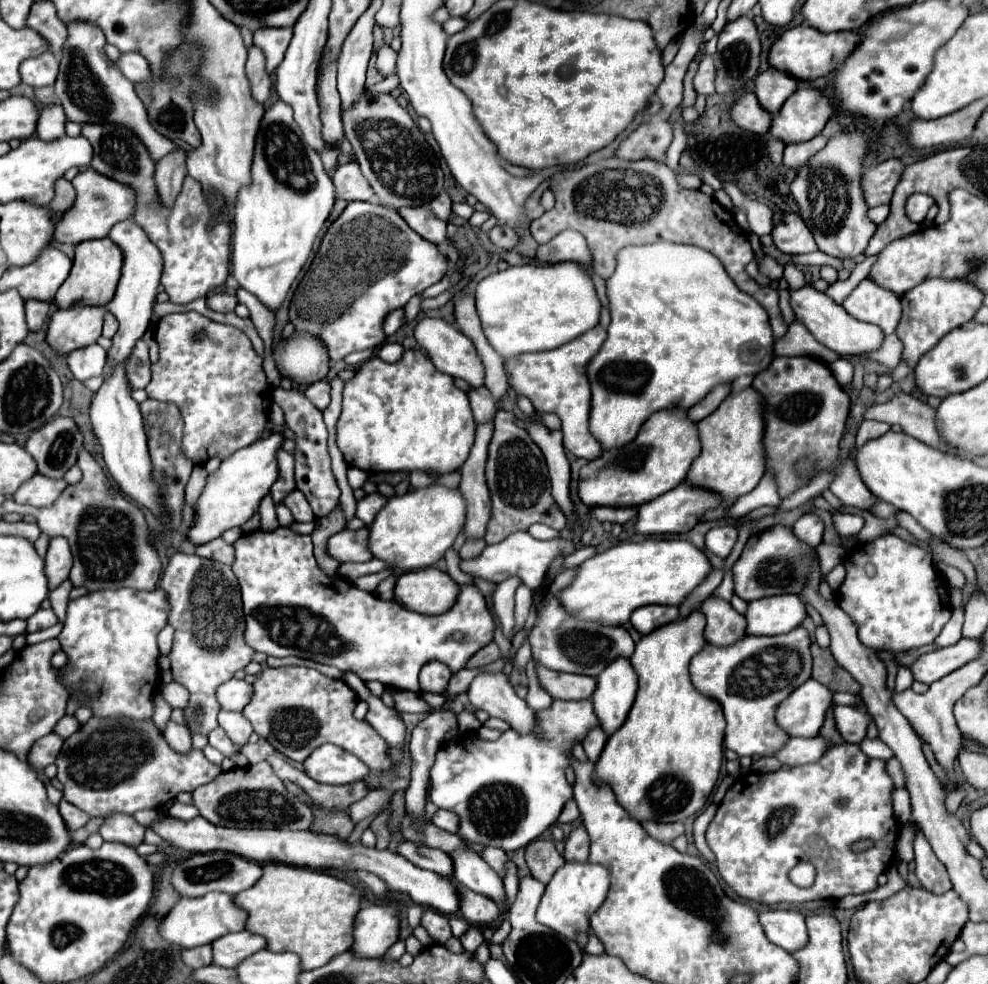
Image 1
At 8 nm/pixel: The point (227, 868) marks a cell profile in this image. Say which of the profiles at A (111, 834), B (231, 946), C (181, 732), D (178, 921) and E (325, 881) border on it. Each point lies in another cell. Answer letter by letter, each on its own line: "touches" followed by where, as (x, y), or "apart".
A: apart
B: apart
C: apart
D: touches (208, 892)
E: touches (254, 883)

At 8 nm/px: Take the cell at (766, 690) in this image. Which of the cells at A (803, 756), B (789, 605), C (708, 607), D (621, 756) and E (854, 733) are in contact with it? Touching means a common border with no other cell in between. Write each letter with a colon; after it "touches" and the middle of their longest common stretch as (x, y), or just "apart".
A: touches (783, 746)
B: touches (773, 634)
C: touches (727, 644)
D: touches (707, 697)
E: apart

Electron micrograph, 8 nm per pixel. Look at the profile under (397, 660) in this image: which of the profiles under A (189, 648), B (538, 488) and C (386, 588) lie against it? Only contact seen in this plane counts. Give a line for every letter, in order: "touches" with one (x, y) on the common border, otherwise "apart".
A: touches (242, 610)
B: apart
C: touches (382, 598)

